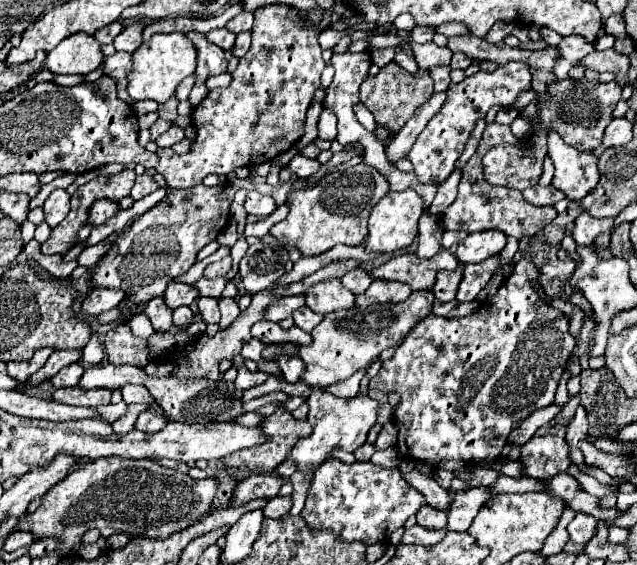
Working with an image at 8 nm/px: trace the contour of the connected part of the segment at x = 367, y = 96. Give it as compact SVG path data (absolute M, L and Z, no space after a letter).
M390 62L384 68L380 68L376 76L368 76L366 82L362 82L360 102L374 114L376 126L386 128L390 134L396 134L408 122L410 114L414 114L414 110L422 102L426 102L426 98L430 98L432 94L434 90L432 90L432 78L428 70L420 68L416 74L408 74L406 70L402 70L402 66Z

